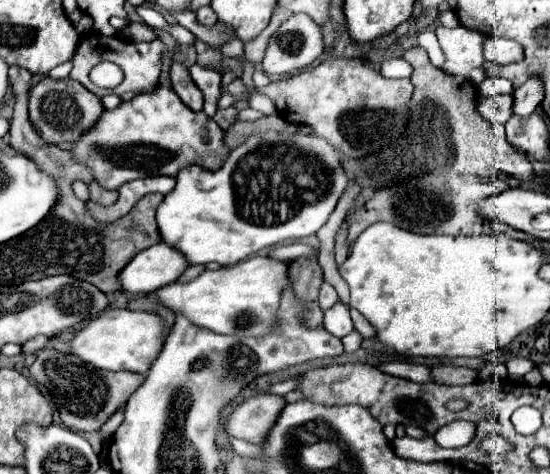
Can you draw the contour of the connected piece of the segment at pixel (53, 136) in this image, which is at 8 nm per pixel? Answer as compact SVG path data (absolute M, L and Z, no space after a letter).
M43 78L29 90L29 120L47 144L77 142L77 138L81 138L101 118L103 110L105 108L101 100L71 78L65 80Z

